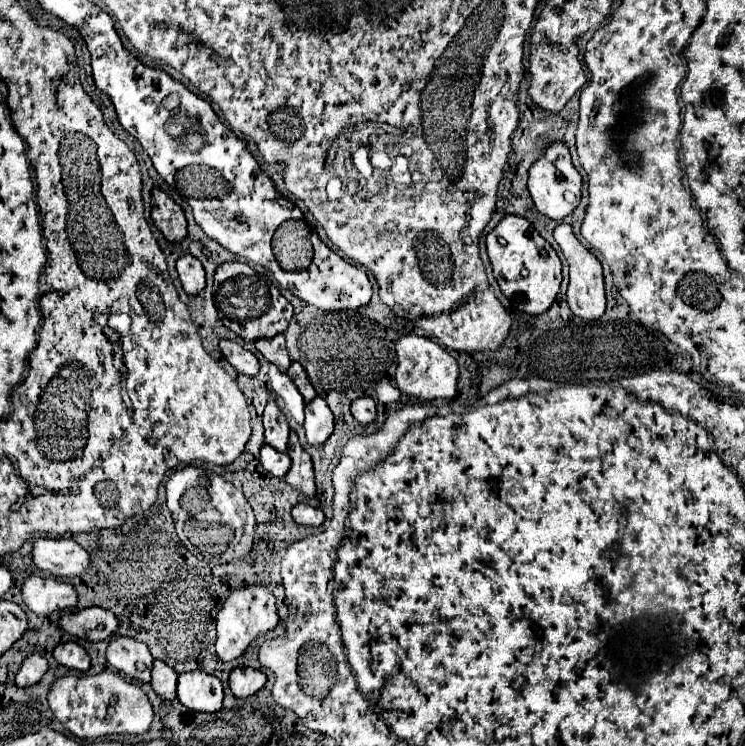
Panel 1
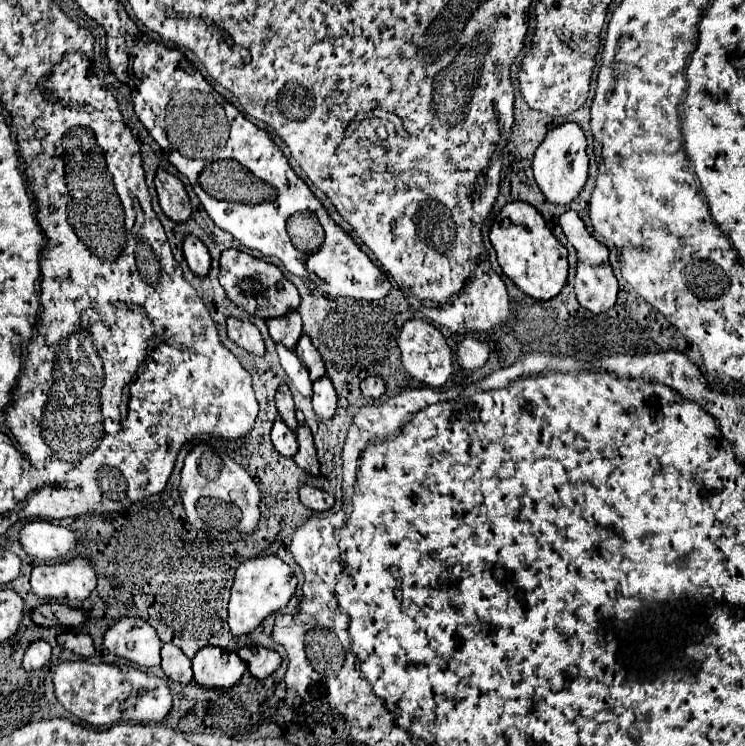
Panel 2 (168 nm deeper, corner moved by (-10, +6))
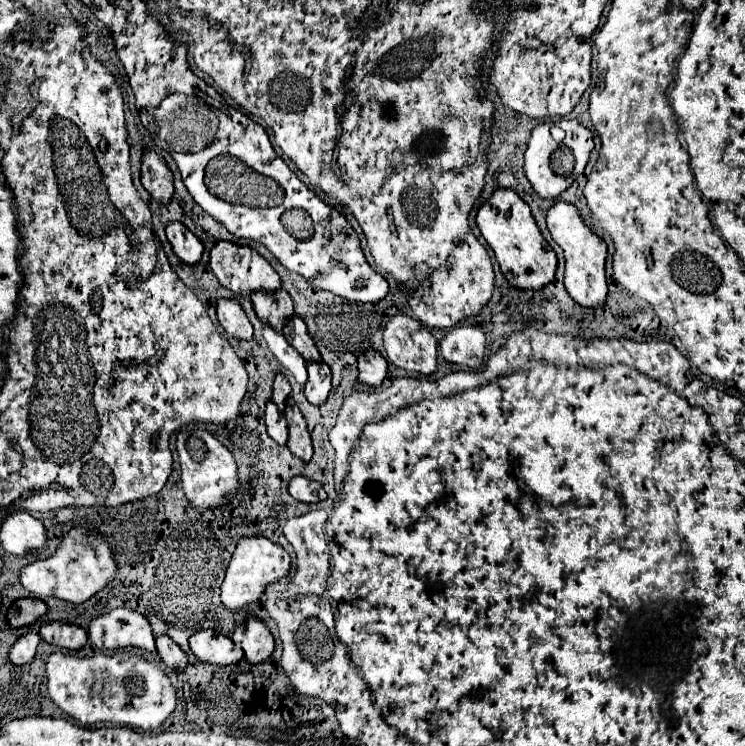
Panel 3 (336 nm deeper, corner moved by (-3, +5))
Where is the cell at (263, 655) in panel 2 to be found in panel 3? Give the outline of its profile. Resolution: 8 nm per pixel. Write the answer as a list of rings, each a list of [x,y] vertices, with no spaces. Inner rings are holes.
[[[248,617],[244,625],[234,631],[232,639],[244,649],[244,655],[250,663],[262,663],[274,651],[274,637],[266,623],[258,617]]]

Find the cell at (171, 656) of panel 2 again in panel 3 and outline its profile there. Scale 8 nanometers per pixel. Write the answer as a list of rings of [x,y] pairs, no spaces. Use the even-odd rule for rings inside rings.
[[[168,635],[156,637],[156,649],[158,649],[160,659],[162,659],[168,667],[172,667],[172,669],[176,669],[176,671],[182,671],[182,669],[186,667],[186,663],[188,663],[186,653],[184,653]]]

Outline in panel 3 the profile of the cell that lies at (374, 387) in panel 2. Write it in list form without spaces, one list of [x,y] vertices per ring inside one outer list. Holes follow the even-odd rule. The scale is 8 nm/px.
[[[368,349],[358,357],[358,369],[360,369],[358,379],[362,383],[366,383],[370,387],[378,387],[382,383],[382,379],[386,377],[388,363],[376,349]]]

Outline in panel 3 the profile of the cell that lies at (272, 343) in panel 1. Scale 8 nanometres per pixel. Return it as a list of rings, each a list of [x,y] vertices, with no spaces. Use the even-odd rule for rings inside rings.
[[[278,289],[274,293],[258,291],[258,293],[252,293],[250,299],[254,303],[254,309],[256,309],[260,321],[272,325],[274,329],[282,331],[286,319],[294,315],[292,297],[284,289]]]

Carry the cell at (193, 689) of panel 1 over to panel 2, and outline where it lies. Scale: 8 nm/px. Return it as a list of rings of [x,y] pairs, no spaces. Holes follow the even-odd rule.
[[[205,646],[193,658],[193,682],[211,690],[229,690],[247,670],[237,652]]]

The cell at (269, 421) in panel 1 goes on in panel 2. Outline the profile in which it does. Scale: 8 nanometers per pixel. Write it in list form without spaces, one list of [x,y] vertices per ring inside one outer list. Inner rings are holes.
[[[287,384],[279,386],[277,394],[275,394],[275,402],[277,402],[277,410],[281,420],[295,432],[297,430],[297,418],[295,418],[295,404],[293,404],[293,396]]]

